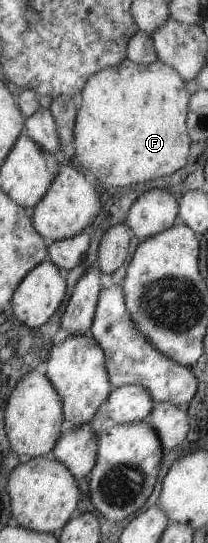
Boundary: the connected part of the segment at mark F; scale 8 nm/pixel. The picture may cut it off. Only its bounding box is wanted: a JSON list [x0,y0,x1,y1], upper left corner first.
[72,60,191,187]

